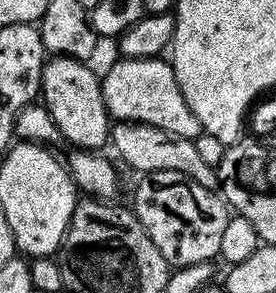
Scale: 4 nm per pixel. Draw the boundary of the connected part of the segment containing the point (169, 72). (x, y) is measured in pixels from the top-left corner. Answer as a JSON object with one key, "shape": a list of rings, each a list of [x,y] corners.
{"shape":[[[120,57],[117,60],[108,72],[103,72],[100,81],[102,101],[113,120],[121,123],[145,123],[162,129],[162,133],[170,133],[193,141],[199,137],[202,128],[198,117],[194,117],[194,109],[186,105],[186,97],[182,97],[178,77],[174,77],[174,69],[167,58]]]}

